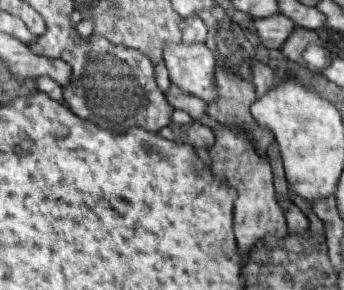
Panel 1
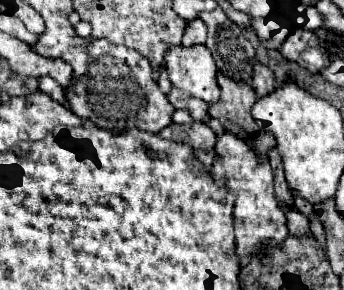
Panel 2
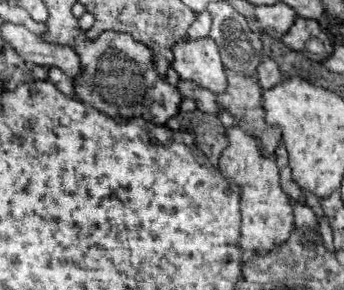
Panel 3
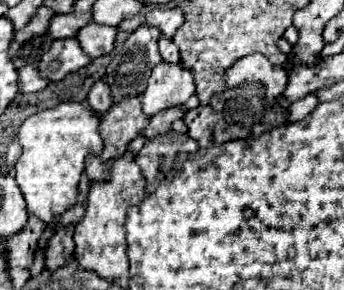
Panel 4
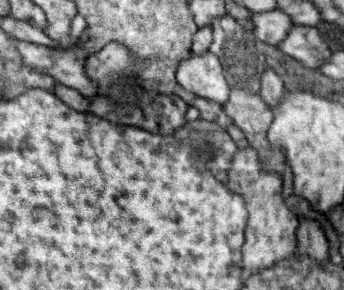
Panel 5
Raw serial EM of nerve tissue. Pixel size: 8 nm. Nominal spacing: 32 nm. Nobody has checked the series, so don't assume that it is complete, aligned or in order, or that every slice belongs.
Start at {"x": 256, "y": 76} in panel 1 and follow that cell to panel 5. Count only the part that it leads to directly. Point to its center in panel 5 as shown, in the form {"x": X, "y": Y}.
{"x": 272, "y": 91}

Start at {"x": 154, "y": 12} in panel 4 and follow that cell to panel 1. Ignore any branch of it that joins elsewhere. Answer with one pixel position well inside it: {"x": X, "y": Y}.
{"x": 184, "y": 2}

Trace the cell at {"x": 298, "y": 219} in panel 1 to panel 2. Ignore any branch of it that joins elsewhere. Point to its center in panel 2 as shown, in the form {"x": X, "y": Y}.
{"x": 298, "y": 224}

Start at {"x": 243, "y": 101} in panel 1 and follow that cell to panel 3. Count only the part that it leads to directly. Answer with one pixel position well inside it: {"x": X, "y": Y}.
{"x": 243, "y": 99}

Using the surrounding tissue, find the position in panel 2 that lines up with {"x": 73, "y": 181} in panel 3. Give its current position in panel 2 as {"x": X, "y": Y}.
{"x": 67, "y": 192}

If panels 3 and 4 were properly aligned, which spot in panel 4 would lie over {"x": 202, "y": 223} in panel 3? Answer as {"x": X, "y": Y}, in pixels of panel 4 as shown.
{"x": 164, "y": 244}

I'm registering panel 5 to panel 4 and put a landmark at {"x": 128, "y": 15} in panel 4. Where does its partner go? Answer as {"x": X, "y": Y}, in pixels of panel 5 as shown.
{"x": 242, "y": 2}

